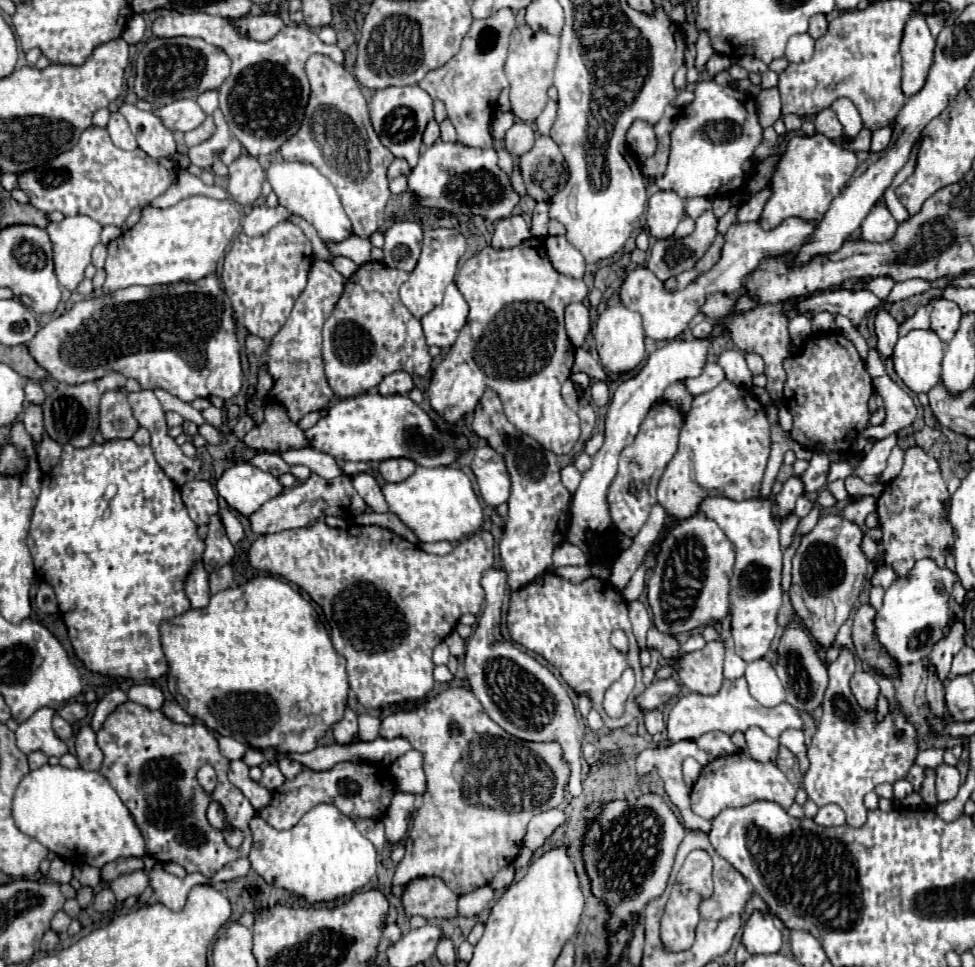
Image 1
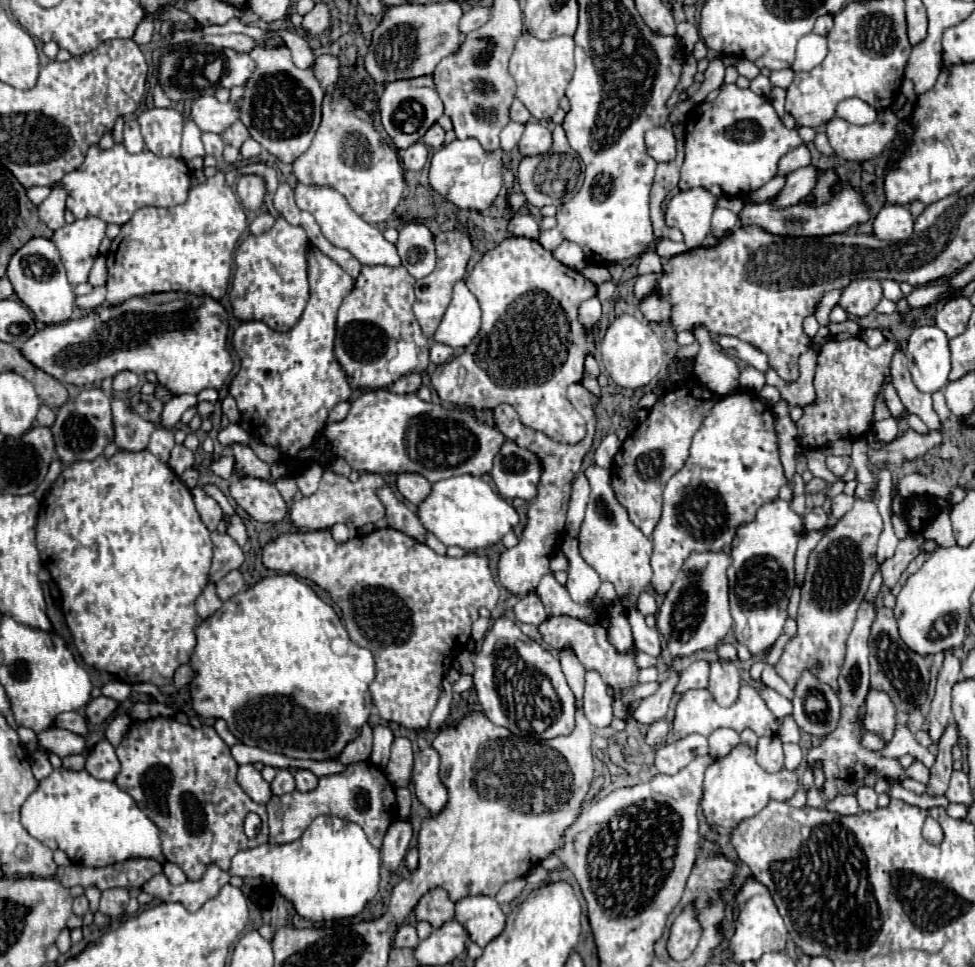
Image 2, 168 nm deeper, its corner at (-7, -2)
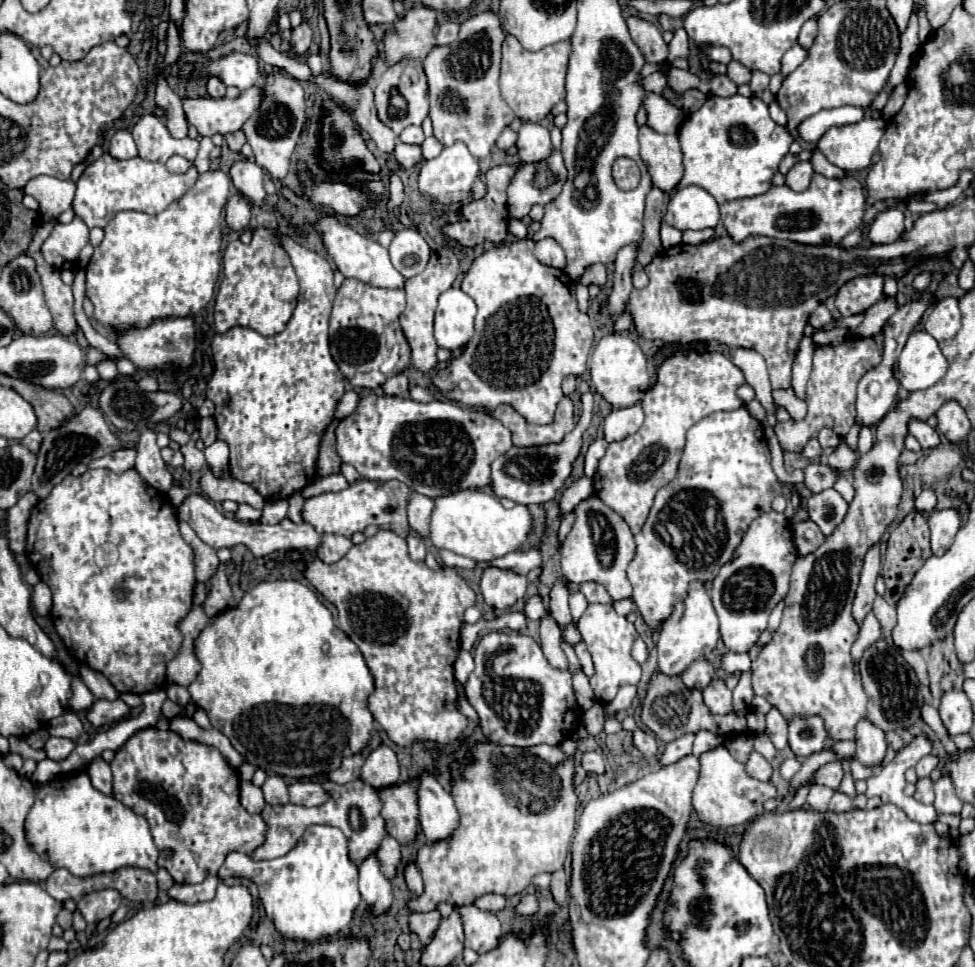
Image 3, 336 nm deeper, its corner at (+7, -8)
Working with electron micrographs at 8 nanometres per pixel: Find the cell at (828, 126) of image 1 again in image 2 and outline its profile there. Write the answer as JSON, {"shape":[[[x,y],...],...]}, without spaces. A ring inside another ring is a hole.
{"shape":[[[881,109],[869,125],[851,125],[839,117],[827,123],[827,137],[835,153],[845,161],[869,161],[879,157],[891,145],[897,133],[897,115],[891,109]]]}

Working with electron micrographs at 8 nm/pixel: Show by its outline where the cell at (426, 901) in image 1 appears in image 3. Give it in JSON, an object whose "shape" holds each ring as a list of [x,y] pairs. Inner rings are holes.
{"shape":[[[429,911],[429,913],[411,913],[409,917],[409,929],[413,933],[417,933],[421,945],[427,945],[435,933],[435,929],[439,927],[441,915],[439,911]]]}

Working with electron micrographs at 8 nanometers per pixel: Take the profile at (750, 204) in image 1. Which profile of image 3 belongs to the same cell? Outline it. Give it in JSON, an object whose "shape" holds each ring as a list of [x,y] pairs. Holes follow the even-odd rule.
{"shape":[[[801,161],[797,163],[787,175],[785,175],[785,185],[793,191],[805,191],[811,183],[811,175],[813,175],[813,167],[809,161]]]}

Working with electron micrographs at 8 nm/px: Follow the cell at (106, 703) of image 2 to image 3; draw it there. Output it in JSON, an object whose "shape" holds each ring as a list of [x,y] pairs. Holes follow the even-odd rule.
{"shape":[[[121,699],[117,701],[95,701],[91,709],[87,711],[87,721],[93,727],[111,725],[121,721],[129,713],[129,705],[125,705]]]}

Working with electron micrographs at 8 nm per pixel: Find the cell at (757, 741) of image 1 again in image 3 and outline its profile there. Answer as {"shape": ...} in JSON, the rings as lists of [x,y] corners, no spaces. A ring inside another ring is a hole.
{"shape":[[[751,751],[745,767],[747,767],[747,773],[749,773],[751,777],[759,779],[759,781],[769,781],[769,779],[771,779],[771,773],[773,773],[771,763],[769,763],[763,755],[759,755],[757,751]]]}

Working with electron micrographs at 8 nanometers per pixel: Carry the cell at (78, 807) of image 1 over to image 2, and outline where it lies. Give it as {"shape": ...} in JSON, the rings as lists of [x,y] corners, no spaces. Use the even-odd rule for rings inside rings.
{"shape":[[[55,769],[49,777],[39,783],[39,789],[31,793],[21,809],[21,823],[31,833],[31,837],[45,843],[49,849],[61,849],[69,855],[73,863],[87,865],[87,867],[107,867],[125,859],[133,857],[149,857],[165,863],[165,855],[161,851],[161,839],[157,825],[137,807],[135,799],[121,791],[111,781],[99,781],[93,775],[83,771],[69,771],[69,769]]]}

